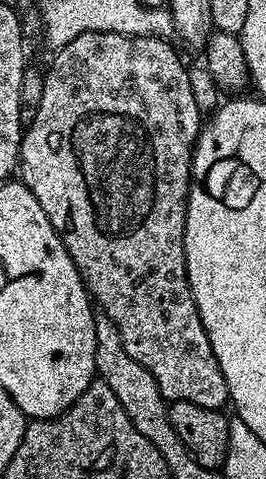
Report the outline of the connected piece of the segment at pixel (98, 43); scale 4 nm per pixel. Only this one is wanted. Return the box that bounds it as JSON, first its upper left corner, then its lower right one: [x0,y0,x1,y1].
[19,31,229,410]

